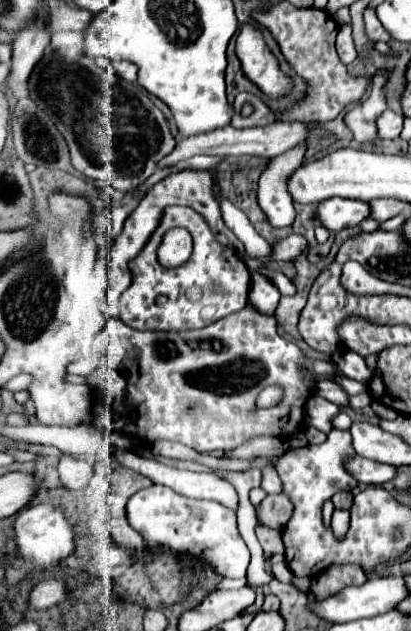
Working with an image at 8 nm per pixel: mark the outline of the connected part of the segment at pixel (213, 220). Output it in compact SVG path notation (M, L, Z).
M180 171L180 173L172 173L172 175L168 175L166 179L162 179L158 185L154 185L154 187L144 195L144 199L138 203L138 207L132 211L132 215L130 215L130 217L126 219L126 223L124 223L124 231L122 231L122 235L120 235L120 237L124 237L124 239L118 239L118 241L124 241L122 245L128 245L128 247L126 247L128 251L124 251L124 253L132 253L130 257L134 257L134 251L140 251L140 249L144 247L144 243L146 243L146 241L150 239L150 235L156 231L156 227L158 227L158 223L160 223L160 219L162 219L162 211L166 209L166 205L168 205L168 207L170 207L170 205L190 205L190 207L194 207L194 211L198 211L198 213L204 215L206 223L210 225L210 229L214 231L214 237L222 243L222 247L234 247L234 251L238 251L244 261L252 259L252 257L246 255L246 251L244 251L244 247L238 243L238 239L236 239L232 233L228 233L226 223L224 223L224 219L222 219L222 215L220 215L218 201L216 201L214 191L212 191L212 175L210 175L208 171Z

